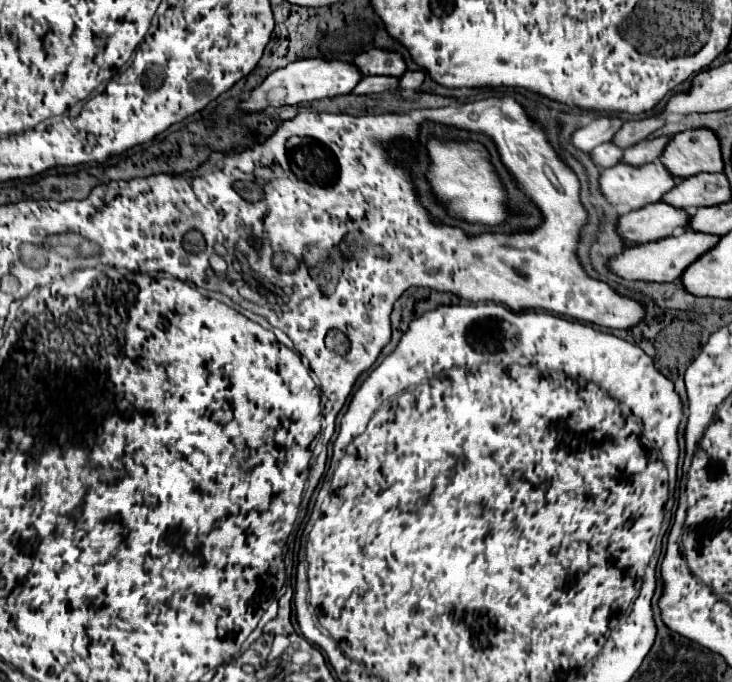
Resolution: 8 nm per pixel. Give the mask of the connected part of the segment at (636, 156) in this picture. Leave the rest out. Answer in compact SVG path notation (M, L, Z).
M654 138L654 140L642 140L630 148L624 150L622 154L622 164L628 166L644 166L650 162L656 162L660 156L660 150L668 144L668 138Z

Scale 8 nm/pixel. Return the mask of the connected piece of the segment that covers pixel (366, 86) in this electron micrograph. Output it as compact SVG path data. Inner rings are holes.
M366 76L362 78L362 82L358 82L358 86L352 90L352 94L372 94L372 92L386 92L396 88L398 78L390 78L390 76Z

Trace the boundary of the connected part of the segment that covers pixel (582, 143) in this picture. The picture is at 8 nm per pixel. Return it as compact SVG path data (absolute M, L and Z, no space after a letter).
M598 116L596 120L592 120L590 124L578 128L570 142L574 148L582 150L582 152L590 152L592 148L610 142L612 134L616 132L616 126L622 126L620 118L608 118L608 116Z

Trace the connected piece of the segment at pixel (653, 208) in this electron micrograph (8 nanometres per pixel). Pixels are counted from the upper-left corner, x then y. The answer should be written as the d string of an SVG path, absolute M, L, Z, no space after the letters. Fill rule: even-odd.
M656 202L622 214L616 222L616 232L626 244L646 244L672 236L676 228L684 228L686 222L688 214L684 210Z

